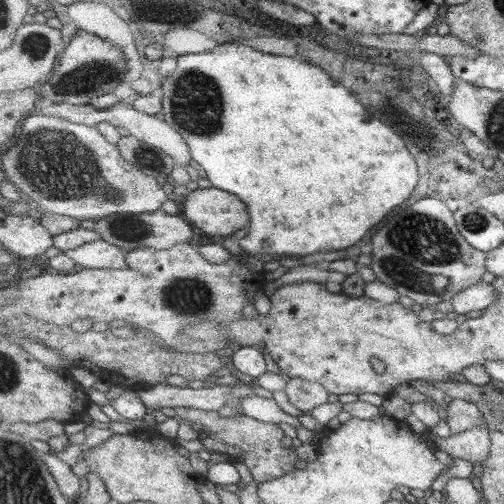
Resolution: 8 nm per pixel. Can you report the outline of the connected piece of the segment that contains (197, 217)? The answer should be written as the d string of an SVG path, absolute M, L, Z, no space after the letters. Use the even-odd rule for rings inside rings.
M213 186L192 191L183 207L181 214L207 234L234 236L237 230L250 226L247 204Z

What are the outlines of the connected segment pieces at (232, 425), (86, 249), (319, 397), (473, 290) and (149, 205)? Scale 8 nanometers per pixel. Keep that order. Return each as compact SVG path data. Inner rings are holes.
M177 407L174 412L182 421L201 424L209 432L213 439L229 446L236 446L242 450L242 460L253 476L253 480L264 483L285 476L291 472L297 464L297 452L283 446L283 430L273 423L264 423L251 416L239 414L238 416L224 417L219 411L206 411L192 408Z
M103 239L81 245L75 250L68 250L64 253L84 268L124 269L128 266L126 261L127 251L114 244L109 244L108 241Z
M288 378L284 390L289 401L303 413L309 413L317 406L329 402L329 391L319 383L302 378Z
M479 283L475 286L463 289L455 295L450 304L457 314L466 315L473 310L485 310L498 299L498 289L492 283Z
M34 114L22 124L22 132L13 146L1 156L2 168L6 178L17 190L23 190L39 204L39 210L70 216L77 220L101 220L119 213L152 213L167 202L167 187L159 186L155 177L147 175L142 169L122 155L116 144L111 144L97 127L67 122L62 117Z

